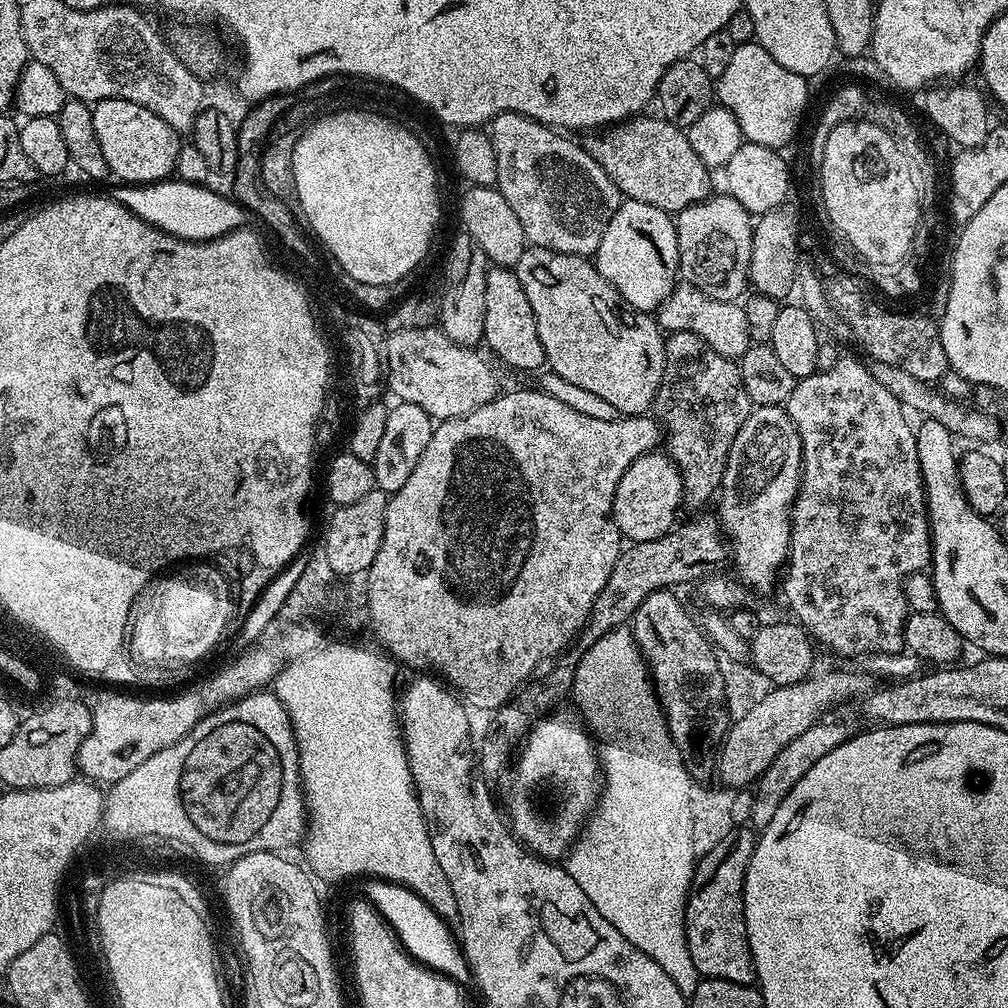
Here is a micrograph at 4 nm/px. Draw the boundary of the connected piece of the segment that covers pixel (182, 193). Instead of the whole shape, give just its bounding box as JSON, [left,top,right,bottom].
[112,180,250,240]

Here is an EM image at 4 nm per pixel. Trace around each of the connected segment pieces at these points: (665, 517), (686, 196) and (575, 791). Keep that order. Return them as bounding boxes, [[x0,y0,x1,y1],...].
[[612,450,684,544],[584,114,712,214],[502,711,602,862]]

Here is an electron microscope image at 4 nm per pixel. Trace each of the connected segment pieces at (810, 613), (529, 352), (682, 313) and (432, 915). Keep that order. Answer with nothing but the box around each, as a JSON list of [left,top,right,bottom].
[[782,354,932,658],[483,267,546,372],[654,282,753,361],[363,879,470,986]]

